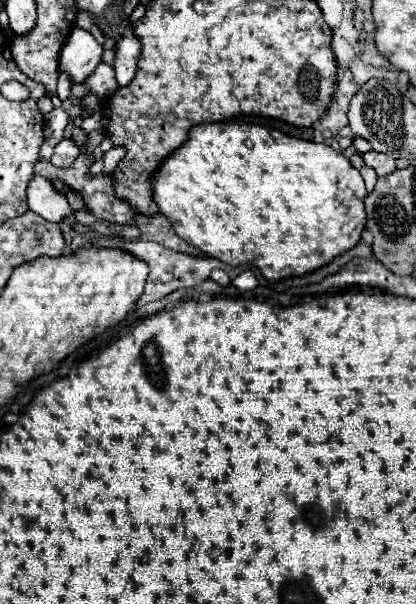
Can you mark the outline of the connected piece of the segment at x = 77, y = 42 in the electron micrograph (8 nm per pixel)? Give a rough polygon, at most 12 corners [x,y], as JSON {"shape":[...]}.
{"shape":[[74,28],[60,52],[60,68],[84,82],[104,48],[88,30]]}

